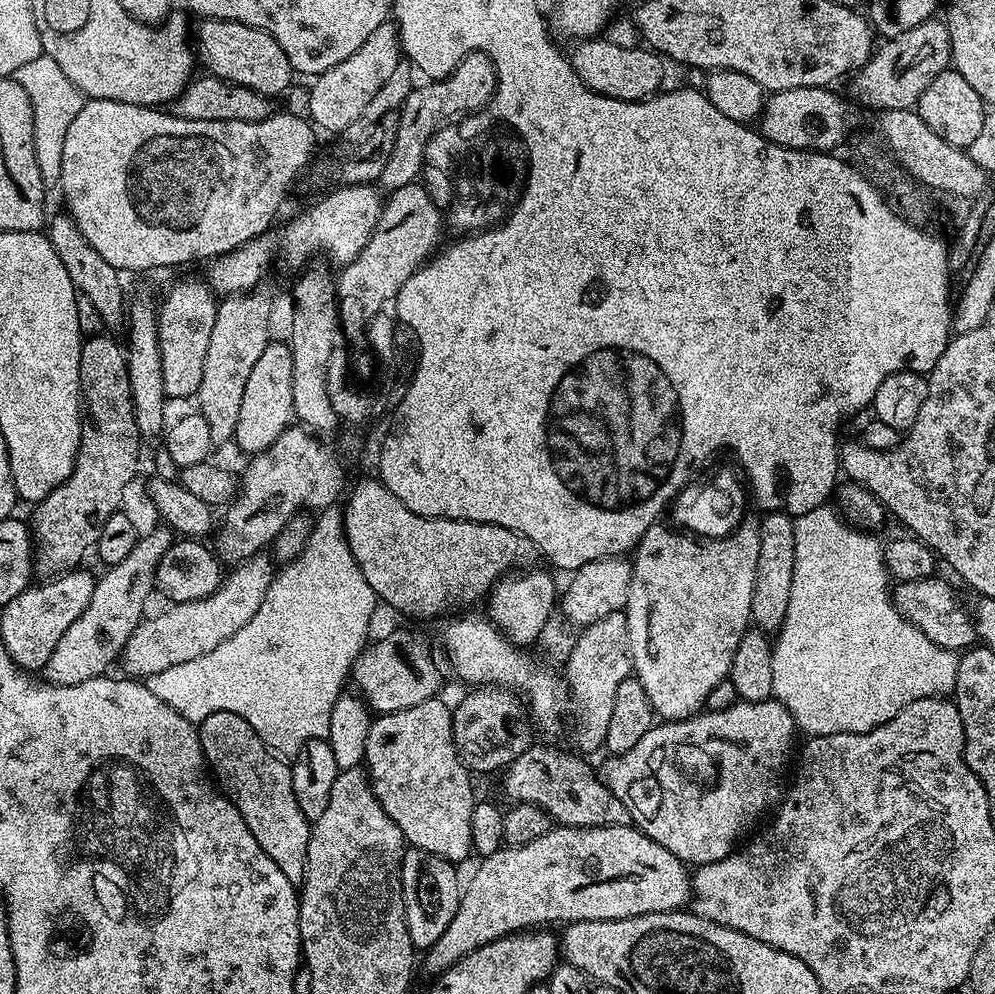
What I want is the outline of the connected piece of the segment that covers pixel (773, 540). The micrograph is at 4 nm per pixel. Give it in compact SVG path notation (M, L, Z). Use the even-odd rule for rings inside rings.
M770 512L760 520L760 541L758 542L758 570L754 570L754 590L750 598L751 623L761 632L779 632L786 618L786 606L790 602L790 586L794 582L794 526L793 517L785 512Z

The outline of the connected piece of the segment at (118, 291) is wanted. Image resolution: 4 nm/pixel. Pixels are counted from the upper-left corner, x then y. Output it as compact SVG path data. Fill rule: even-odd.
M67 214L56 216L53 220L51 217L46 224L46 235L58 258L62 258L62 266L66 266L70 282L74 282L79 295L90 298L94 310L98 310L102 318L104 328L123 329L126 324L126 299L124 300L124 284L120 281L122 276L118 269L110 266L110 262L106 262L106 258L102 258L102 254L98 254L98 250L94 250L94 246L90 246L86 238L82 238L82 230L78 230L78 226Z

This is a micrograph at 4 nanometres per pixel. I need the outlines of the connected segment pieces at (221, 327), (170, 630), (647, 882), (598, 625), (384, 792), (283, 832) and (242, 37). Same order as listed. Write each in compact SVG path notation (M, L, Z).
M261 290L225 297L216 308L213 333L203 367L202 386L196 395L198 410L210 425L213 445L220 446L235 437L243 391L255 362L270 342L272 300Z
M271 555L250 556L246 562L235 565L229 571L232 572L229 576L227 573L223 577L220 588L214 590L214 594L172 604L165 612L141 620L124 646L122 665L128 671L125 673L132 678L147 678L150 674L158 674L158 670L167 670L169 666L190 662L190 658L202 658L202 654L210 654L214 646L226 642L230 634L238 634L238 630L242 630L242 626L246 626L246 622L258 614L258 606L266 602L266 590L270 590L272 577L277 571Z
M632 824L626 826L606 826L605 828L566 828L563 826L554 826L542 838L534 838L534 842L526 842L526 846L517 848L505 846L499 848L494 854L483 857L479 861L480 865L476 868L476 873L472 877L467 877L466 883L462 888L460 905L454 914L454 922L446 926L446 934L434 942L432 948L427 949L422 956L422 968L429 972L429 977L435 978L441 972L446 971L450 966L454 966L462 958L466 958L474 950L486 946L490 942L500 940L503 936L514 932L535 929L537 926L552 926L555 920L564 920L571 922L573 920L617 920L618 918L630 918L631 916L641 916L642 914L654 914L655 912L675 912L683 909L690 900L690 872L684 861L679 860L666 846L658 846L645 832Z
M623 612L610 614L608 620L594 622L577 635L573 653L562 668L570 693L570 708L576 711L572 740L576 743L574 748L577 753L589 754L604 748L606 729L610 727L610 714L614 710L614 693L630 675L633 675L632 656L628 653L628 627Z
M427 700L406 710L377 715L368 731L363 763L382 810L394 818L405 841L459 865L473 855L473 777L460 761L454 742L452 708L442 701Z
M210 714L210 718L198 725L198 731L204 758L215 783L240 811L250 834L258 838L258 846L270 854L274 866L278 866L292 884L303 884L304 867L300 860L306 860L310 821L299 809L298 798L291 788L291 767L267 748L258 734L254 734L250 722L238 718L238 714Z
M201 19L200 23L200 48L198 44L198 56L209 73L220 80L227 80L229 84L237 84L243 88L254 90L258 94L269 98L283 97L288 89L293 87L294 73L290 66L290 58L274 42L274 38L268 33L258 30L254 26L246 26L242 22L230 22L229 20Z

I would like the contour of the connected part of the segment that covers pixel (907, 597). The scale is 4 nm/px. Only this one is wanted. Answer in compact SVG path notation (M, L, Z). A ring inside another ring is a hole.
M935 575L927 576L925 580L915 580L905 584L897 583L891 589L892 605L903 620L908 620L915 628L920 628L930 642L942 646L946 650L959 653L977 643L976 626L973 617L960 605L956 592L944 580L936 580Z

